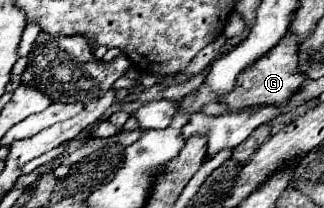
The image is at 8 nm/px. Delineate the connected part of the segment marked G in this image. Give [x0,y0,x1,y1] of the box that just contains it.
[222,33,308,109]

